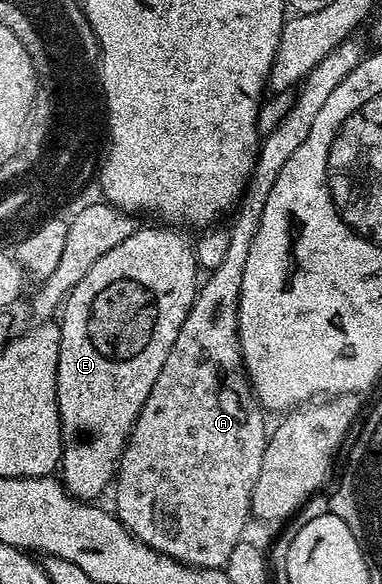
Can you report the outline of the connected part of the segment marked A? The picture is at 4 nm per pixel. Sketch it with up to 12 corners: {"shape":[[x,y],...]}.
{"shape":[[352,37],[261,139],[227,248],[169,349],[113,480],[115,518],[222,568],[269,426],[239,298],[265,201]]}

